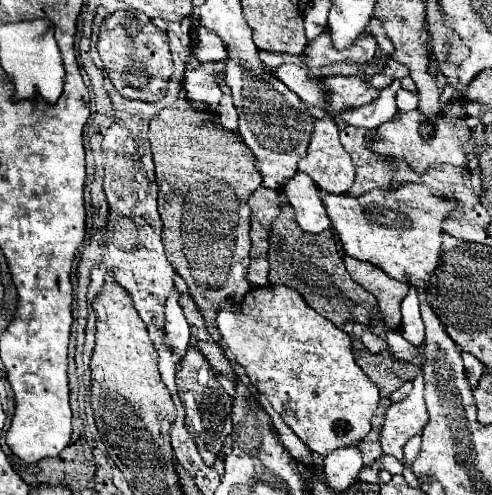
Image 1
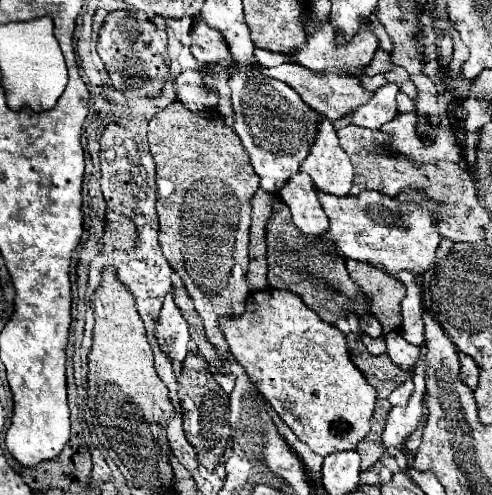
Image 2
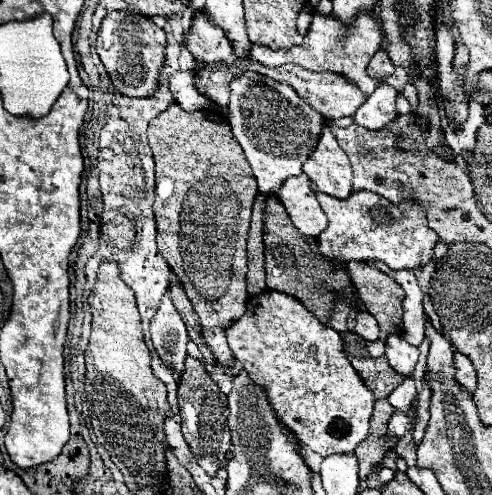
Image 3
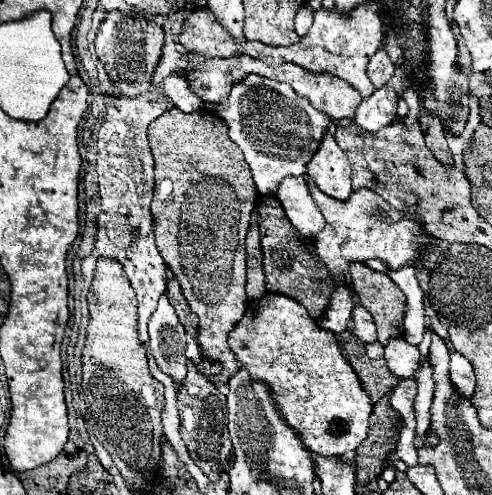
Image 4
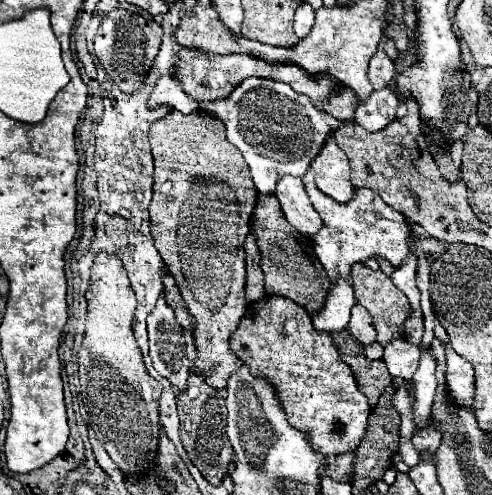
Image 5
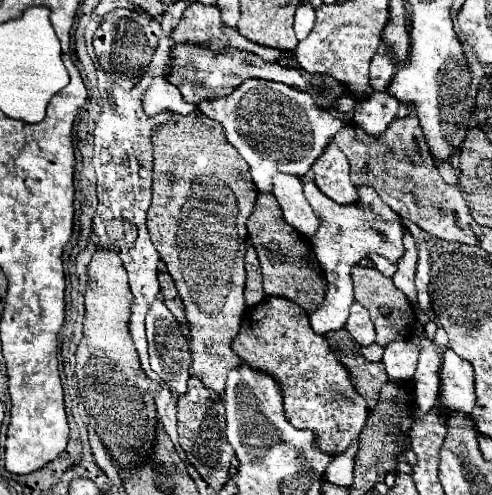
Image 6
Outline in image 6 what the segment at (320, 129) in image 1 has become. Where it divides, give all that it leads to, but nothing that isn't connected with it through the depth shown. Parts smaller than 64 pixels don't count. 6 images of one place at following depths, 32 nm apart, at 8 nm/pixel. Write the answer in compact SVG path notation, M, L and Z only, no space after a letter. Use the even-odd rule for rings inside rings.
M330 140L322 156L312 164L316 186L334 202L350 204L356 202L356 186L350 182L350 164L344 152Z

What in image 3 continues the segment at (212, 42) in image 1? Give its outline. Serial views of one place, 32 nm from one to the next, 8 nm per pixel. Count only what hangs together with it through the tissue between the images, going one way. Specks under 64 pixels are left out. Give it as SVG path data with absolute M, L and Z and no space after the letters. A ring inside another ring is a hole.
M202 12L194 16L186 38L188 38L186 48L202 64L234 60L232 44L228 44L228 38L224 36L224 32L216 30L214 24L208 24L208 18Z

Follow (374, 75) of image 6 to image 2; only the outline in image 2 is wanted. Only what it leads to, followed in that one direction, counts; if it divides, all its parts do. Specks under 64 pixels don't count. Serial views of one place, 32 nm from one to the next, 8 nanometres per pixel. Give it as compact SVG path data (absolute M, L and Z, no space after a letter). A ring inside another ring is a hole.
M378 48L378 50L376 50L376 54L374 54L374 60L366 66L366 74L368 74L368 76L384 74L384 72L388 72L390 68L392 68L390 54L388 54L388 52L384 52L382 48Z

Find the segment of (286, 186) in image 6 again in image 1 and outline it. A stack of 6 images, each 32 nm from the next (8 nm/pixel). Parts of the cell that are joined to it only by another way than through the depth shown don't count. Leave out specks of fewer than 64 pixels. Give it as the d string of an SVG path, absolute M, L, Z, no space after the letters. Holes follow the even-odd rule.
M296 172L296 176L292 176L292 180L288 180L284 186L284 194L288 196L290 206L296 210L300 228L312 234L318 234L330 226L330 218L318 192L320 190L316 188L314 180L300 172Z

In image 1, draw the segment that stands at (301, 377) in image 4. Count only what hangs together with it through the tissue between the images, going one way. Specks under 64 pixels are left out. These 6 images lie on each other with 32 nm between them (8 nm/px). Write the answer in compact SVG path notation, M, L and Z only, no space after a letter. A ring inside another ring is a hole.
M276 284L250 288L242 302L226 300L220 306L216 326L220 330L220 342L230 348L236 362L246 370L252 386L268 398L272 408L312 452L328 456L336 448L358 444L370 432L370 418L380 402L378 386L368 380L356 364L350 334L312 310L296 290Z

